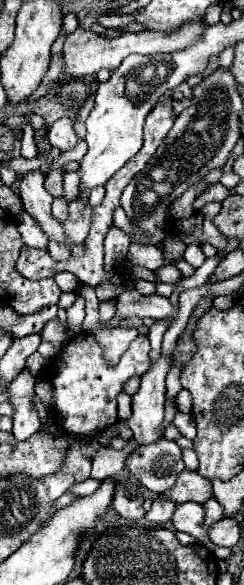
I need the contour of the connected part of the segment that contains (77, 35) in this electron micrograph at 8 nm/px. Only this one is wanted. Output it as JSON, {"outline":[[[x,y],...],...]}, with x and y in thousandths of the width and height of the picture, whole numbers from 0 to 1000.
{"outline":[[[787,38],[746,44],[738,51],[705,55],[705,58],[664,58],[664,55],[631,55],[631,51],[598,51],[598,55],[525,55],[500,58],[492,65],[434,65],[410,62],[377,51],[311,51],[295,58],[270,62],[262,68],[262,85],[254,85],[254,126],[295,130],[295,133],[328,133],[328,130],[393,130],[418,116],[467,123],[500,103],[533,92],[648,92],[648,89],[705,89],[705,85],[746,85],[762,79],[779,79],[787,72],[803,72],[803,65],[820,65],[820,58],[836,55],[844,41],[836,38]]]}

